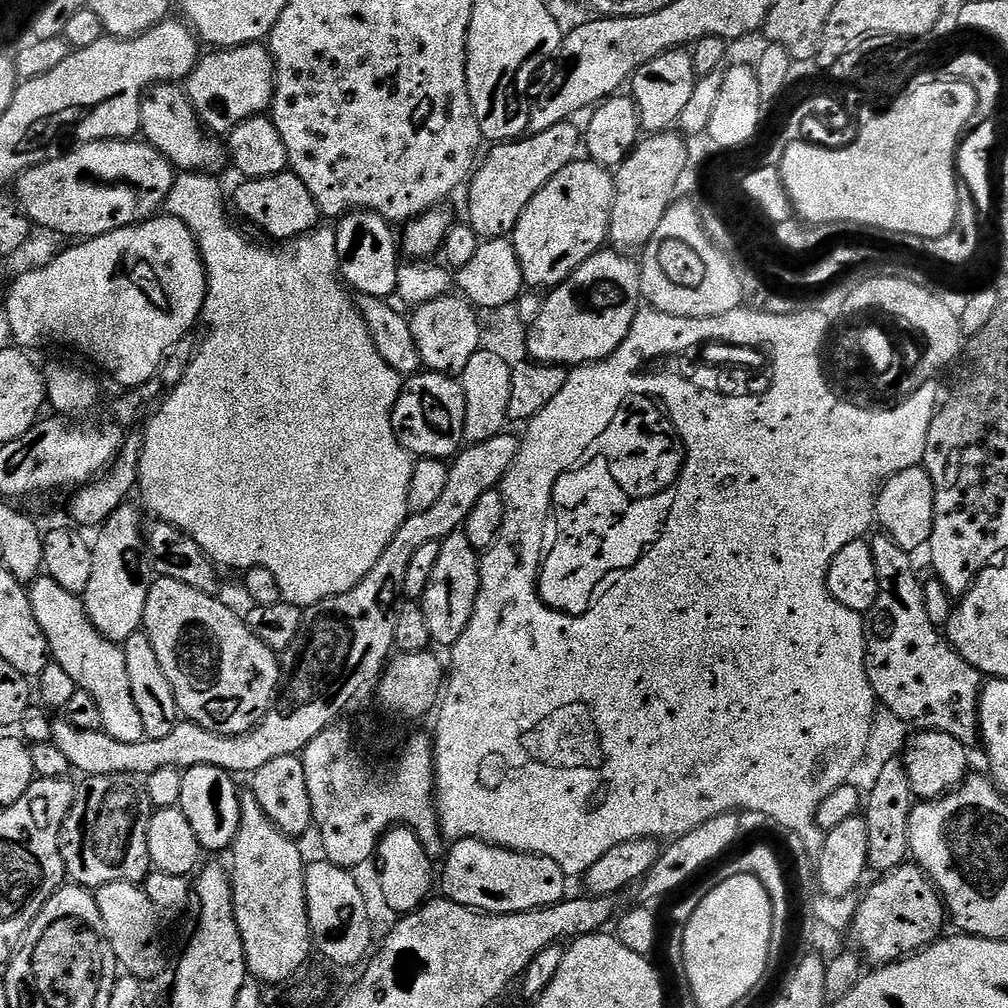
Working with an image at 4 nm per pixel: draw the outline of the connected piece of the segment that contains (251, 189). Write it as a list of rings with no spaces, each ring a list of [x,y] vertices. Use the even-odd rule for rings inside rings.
[[[290,170],[280,172],[277,176],[245,179],[244,184],[236,188],[236,208],[252,224],[257,224],[264,232],[277,236],[277,241],[288,242],[293,238],[311,231],[321,223],[322,213],[306,188],[306,182]]]

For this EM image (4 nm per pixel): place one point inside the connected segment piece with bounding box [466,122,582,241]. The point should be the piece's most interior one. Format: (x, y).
(501, 188)

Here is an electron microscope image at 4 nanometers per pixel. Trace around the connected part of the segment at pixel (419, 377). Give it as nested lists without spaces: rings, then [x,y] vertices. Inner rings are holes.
[[[424,370],[403,381],[400,397],[392,408],[392,429],[400,445],[413,457],[443,461],[455,457],[465,443],[465,422],[466,398],[459,379]]]

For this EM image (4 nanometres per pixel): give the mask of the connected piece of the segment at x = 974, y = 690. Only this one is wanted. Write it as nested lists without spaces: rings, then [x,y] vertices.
[[[887,534],[873,535],[870,543],[874,562],[878,570],[878,598],[872,609],[866,613],[864,622],[864,665],[870,686],[877,701],[883,707],[898,714],[909,726],[920,730],[945,732],[958,738],[966,746],[971,745],[978,736],[978,705],[982,687],[982,674],[966,658],[962,658],[956,649],[948,643],[945,633],[926,614],[924,584],[916,577],[913,557],[894,538]]]

